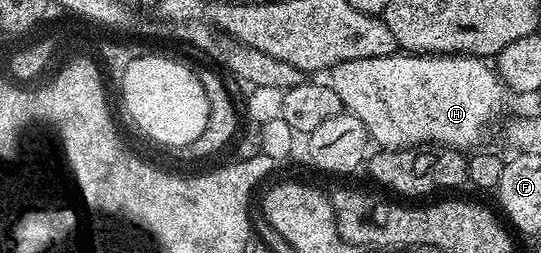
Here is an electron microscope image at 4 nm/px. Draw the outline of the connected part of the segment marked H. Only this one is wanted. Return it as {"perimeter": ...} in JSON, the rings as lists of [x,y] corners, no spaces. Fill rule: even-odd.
{"perimeter":[[[397,51],[388,57],[375,57],[374,59],[350,59],[340,61],[330,70],[330,84],[334,91],[338,91],[338,99],[342,99],[345,110],[356,114],[358,119],[366,127],[369,138],[373,142],[377,141],[380,149],[408,149],[411,145],[450,145],[453,149],[461,151],[472,151],[484,137],[484,132],[488,129],[488,124],[496,117],[496,112],[504,105],[506,90],[503,81],[500,80],[499,73],[487,60],[478,57],[466,57],[463,55],[413,55],[403,51]]]}

